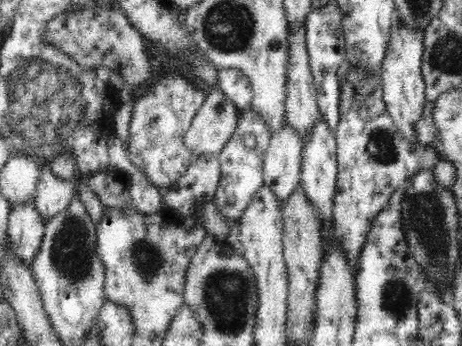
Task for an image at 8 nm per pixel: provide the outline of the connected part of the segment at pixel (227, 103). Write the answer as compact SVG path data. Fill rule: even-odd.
M212 88L186 131L185 145L197 157L206 154L218 156L228 139L235 133L240 111L220 88Z

